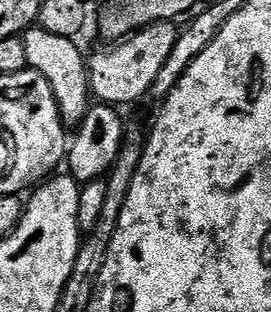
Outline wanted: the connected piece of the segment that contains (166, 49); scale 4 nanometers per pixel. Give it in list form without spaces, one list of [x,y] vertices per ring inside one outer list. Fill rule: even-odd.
[[[172,21],[152,23],[109,46],[112,47],[109,51],[91,56],[88,59],[88,84],[92,86],[93,96],[104,105],[136,103],[140,98],[144,99],[175,47],[178,36],[176,26]]]

